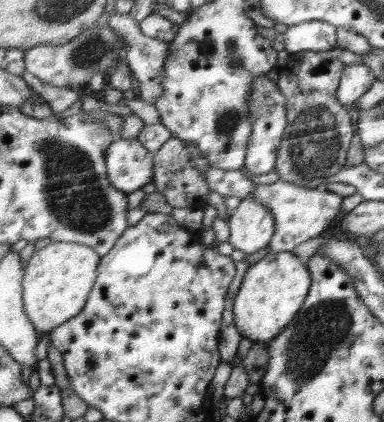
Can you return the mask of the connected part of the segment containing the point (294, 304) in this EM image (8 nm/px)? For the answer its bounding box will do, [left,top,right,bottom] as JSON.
[233,251,312,343]

